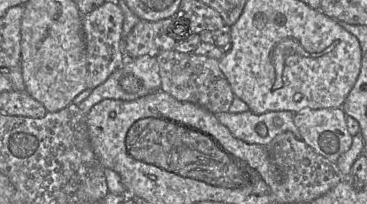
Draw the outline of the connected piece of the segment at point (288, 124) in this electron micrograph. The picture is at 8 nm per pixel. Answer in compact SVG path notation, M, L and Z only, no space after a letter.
M248 110L243 113L221 112L216 118L226 126L233 136L249 143L266 147L283 132L291 132L297 139L302 139L294 123L294 114L290 111L272 111L255 114Z

